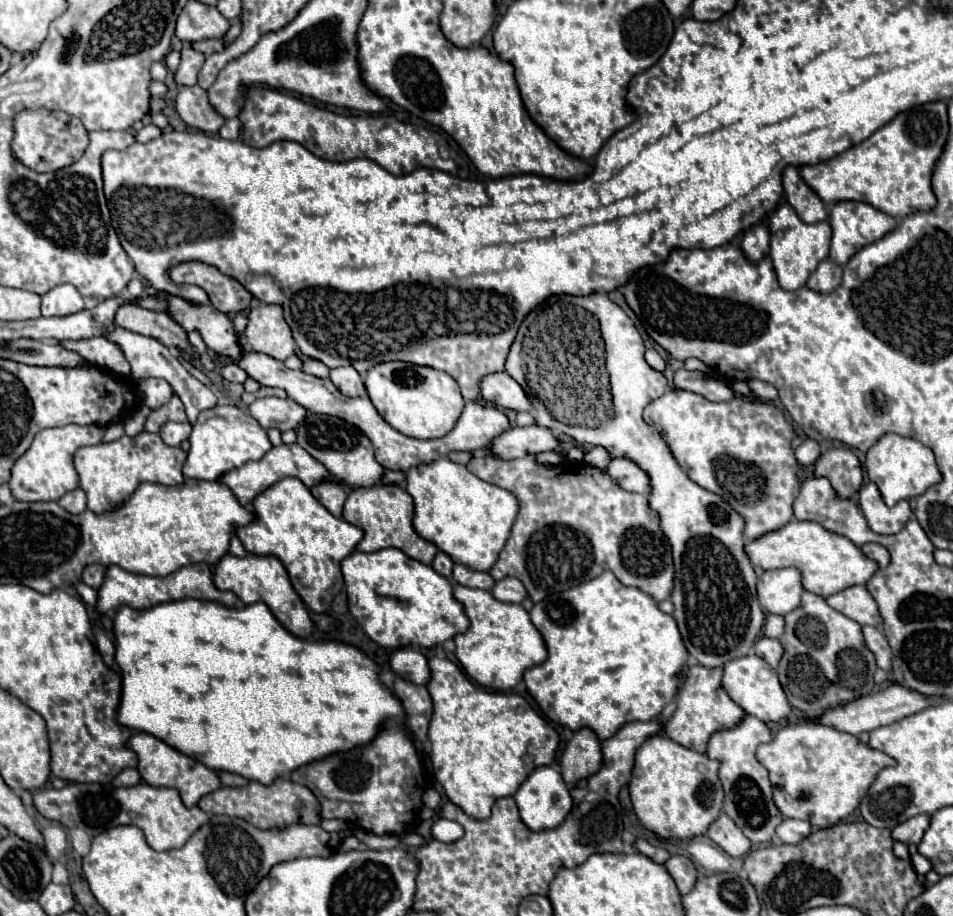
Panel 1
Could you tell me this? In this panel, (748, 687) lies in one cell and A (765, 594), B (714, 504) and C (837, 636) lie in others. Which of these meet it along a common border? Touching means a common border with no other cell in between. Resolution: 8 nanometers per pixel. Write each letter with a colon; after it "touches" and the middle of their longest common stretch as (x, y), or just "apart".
A: apart
B: touches (735, 658)
C: touches (783, 690)

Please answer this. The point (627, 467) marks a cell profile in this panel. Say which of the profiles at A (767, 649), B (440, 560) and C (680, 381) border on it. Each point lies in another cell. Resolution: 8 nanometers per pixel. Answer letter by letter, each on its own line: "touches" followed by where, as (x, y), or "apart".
A: apart
B: apart
C: apart

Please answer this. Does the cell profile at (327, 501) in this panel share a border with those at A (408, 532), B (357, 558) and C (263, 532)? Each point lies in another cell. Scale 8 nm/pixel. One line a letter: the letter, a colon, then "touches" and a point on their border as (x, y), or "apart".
A: touches (344, 503)
B: apart
C: touches (322, 505)

